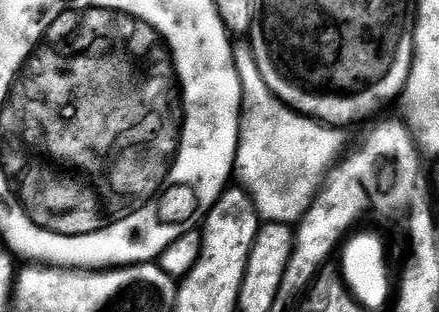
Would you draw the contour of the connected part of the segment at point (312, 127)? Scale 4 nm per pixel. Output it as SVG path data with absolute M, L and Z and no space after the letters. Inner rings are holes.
M249 43L234 44L234 65L242 87L242 128L238 131L237 179L242 179L239 180L241 187L249 192L263 221L297 225L323 187L324 177L343 155L342 136L338 133L341 131L294 111L278 99L270 88L267 77L262 77L263 69L256 66L254 49Z

